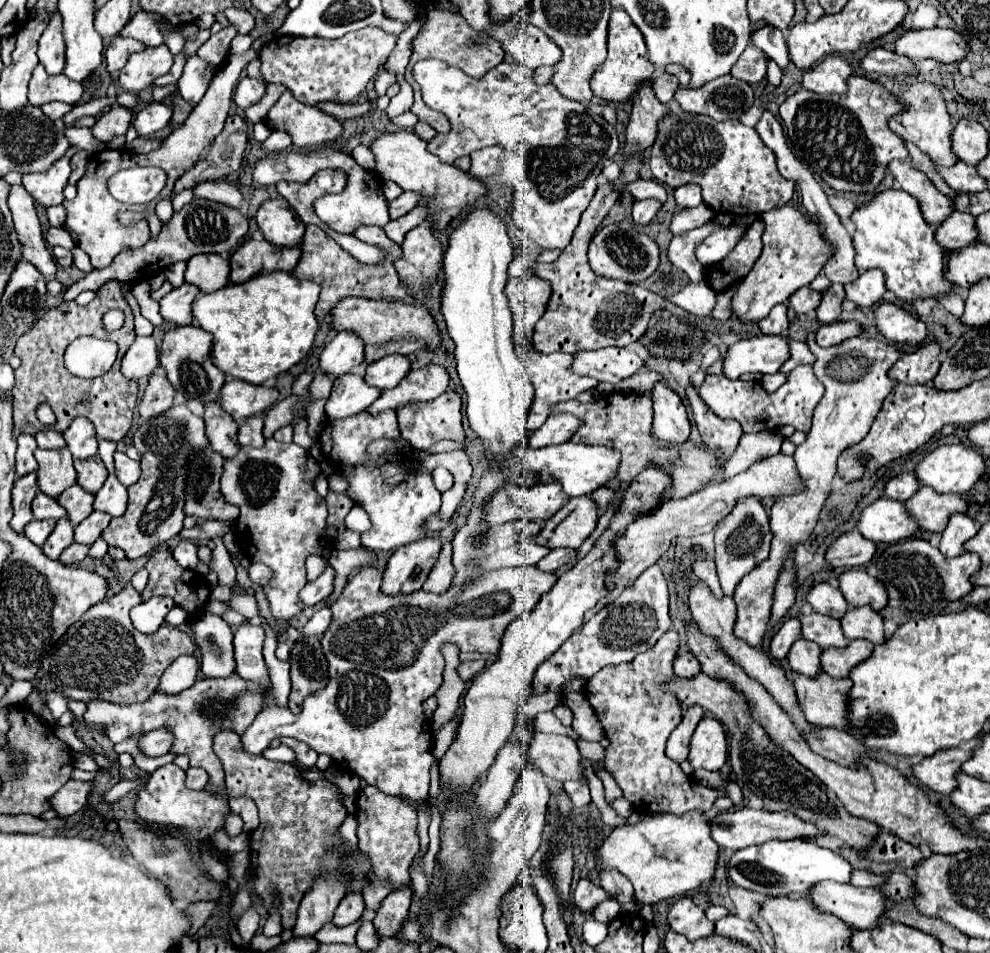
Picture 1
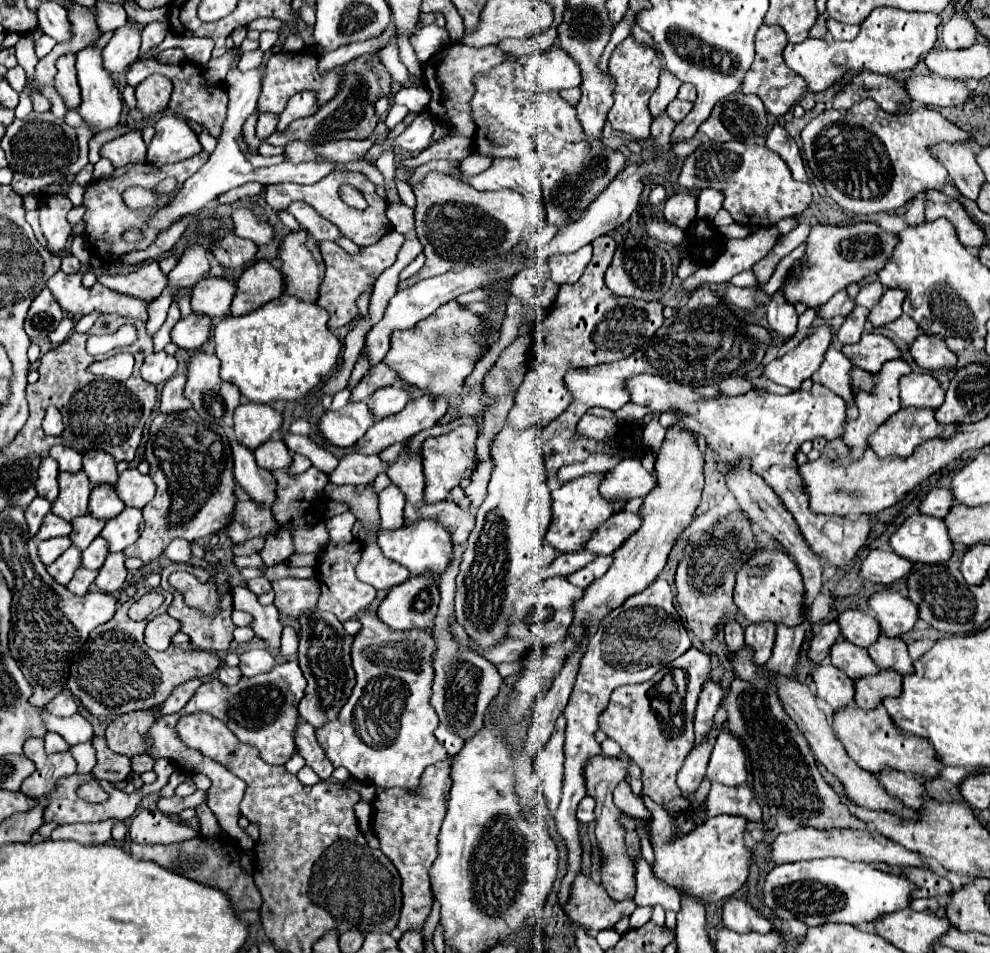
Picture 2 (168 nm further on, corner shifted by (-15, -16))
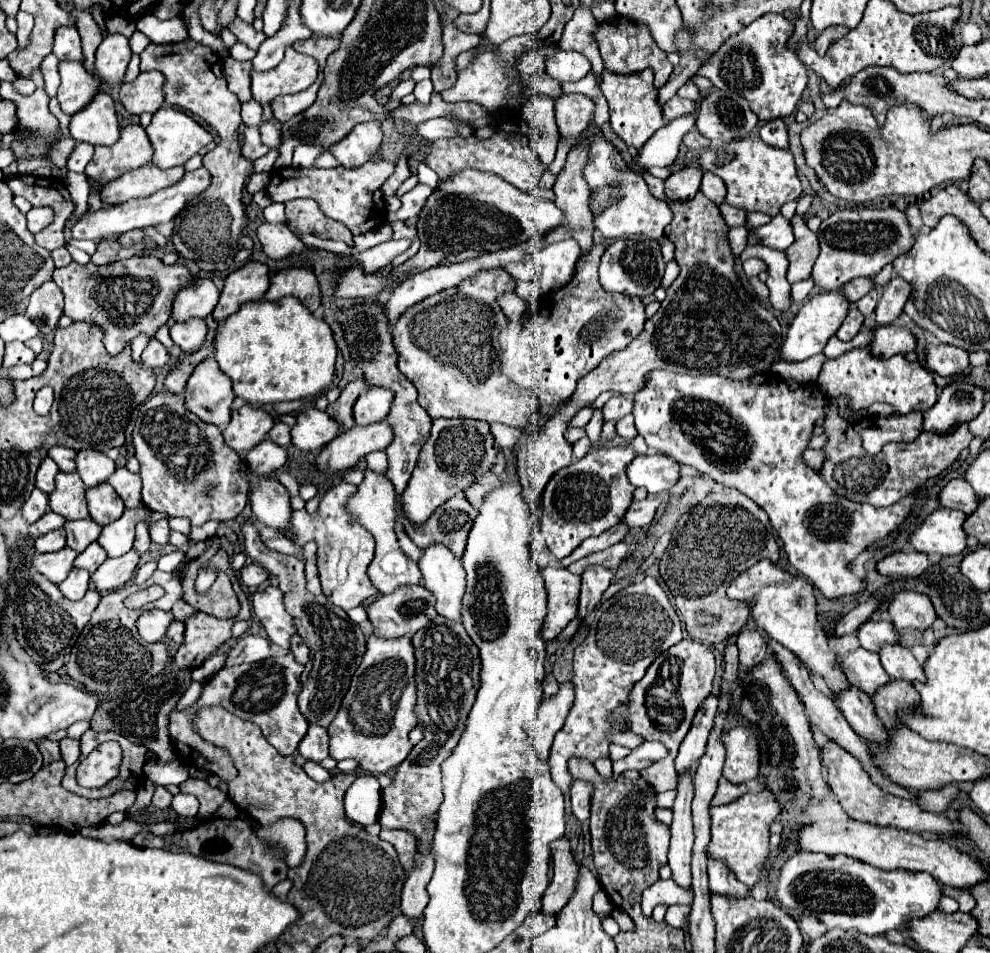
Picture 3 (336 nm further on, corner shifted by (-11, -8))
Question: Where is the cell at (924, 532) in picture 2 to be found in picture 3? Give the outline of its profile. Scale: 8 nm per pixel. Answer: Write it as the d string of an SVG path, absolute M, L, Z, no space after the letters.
M936 508L910 534L908 542L914 550L932 556L960 554L966 548L966 534L962 530L964 520L966 520L964 512Z

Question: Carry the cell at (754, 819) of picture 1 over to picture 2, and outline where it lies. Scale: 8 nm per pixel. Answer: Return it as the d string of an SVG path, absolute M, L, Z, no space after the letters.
M800 828L788 834L778 834L774 844L772 844L772 860L774 864L788 864L788 862L798 862L798 860L814 860L814 858L828 858L828 856L840 856L850 862L866 862L866 864L876 864L884 862L892 868L924 868L926 864L922 862L922 856L916 852L906 850L904 846L888 840L876 830L854 830L854 828L828 828L828 830L818 830L818 828Z

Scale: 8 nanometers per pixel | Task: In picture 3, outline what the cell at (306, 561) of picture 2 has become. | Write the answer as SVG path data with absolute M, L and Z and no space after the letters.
M246 522L242 524L240 530L244 534L246 556L252 562L264 566L272 576L278 578L278 588L284 592L286 612L294 618L294 626L298 634L302 636L304 644L310 648L310 662L304 666L304 672L300 678L302 692L298 694L298 708L308 722L328 728L328 724L334 720L340 708L340 702L350 686L350 678L354 670L360 666L364 648L366 648L366 636L362 634L360 626L350 622L350 618L346 616L342 608L336 608L334 604L328 604L324 596L316 596L306 590L302 560L272 552L262 544L257 522Z

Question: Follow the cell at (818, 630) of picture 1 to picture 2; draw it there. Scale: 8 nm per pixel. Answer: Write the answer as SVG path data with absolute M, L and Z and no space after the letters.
M840 638L832 646L830 660L832 660L832 664L836 668L840 668L852 680L858 680L860 676L870 676L870 674L878 672L878 666L868 656L868 650L866 648L858 648L858 646L850 644L844 638Z

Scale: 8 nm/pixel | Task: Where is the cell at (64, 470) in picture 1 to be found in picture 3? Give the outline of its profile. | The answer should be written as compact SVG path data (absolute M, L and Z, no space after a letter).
M58 472L56 476L56 490L50 494L50 508L52 512L64 516L66 520L86 518L86 486L80 480L78 472Z

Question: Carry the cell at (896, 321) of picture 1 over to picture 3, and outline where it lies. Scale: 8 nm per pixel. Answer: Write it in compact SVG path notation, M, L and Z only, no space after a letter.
M928 344L926 364L932 372L940 376L954 376L954 374L962 374L970 370L966 350L956 348L952 344Z

